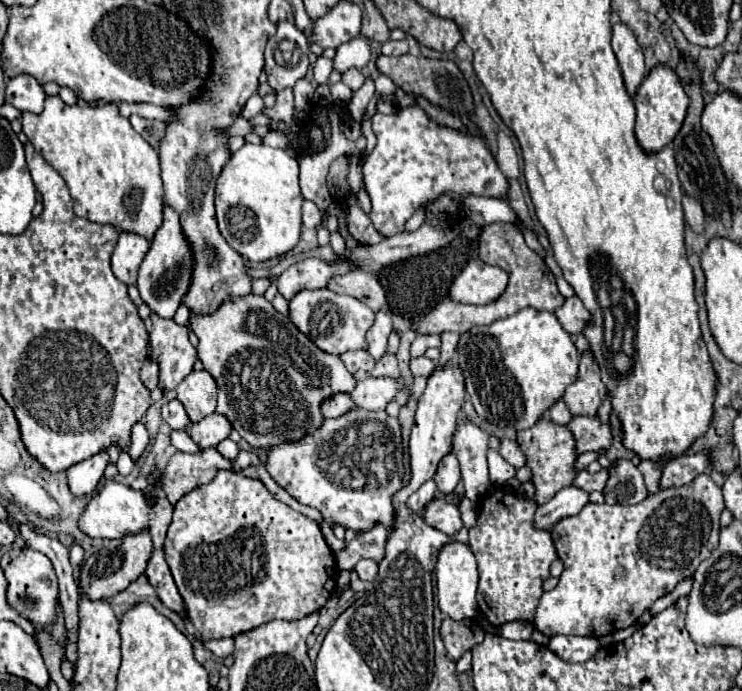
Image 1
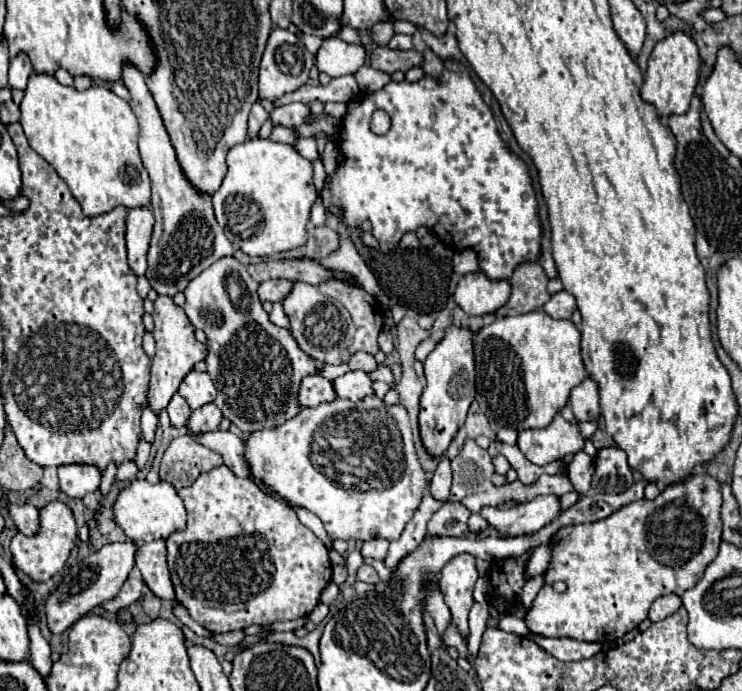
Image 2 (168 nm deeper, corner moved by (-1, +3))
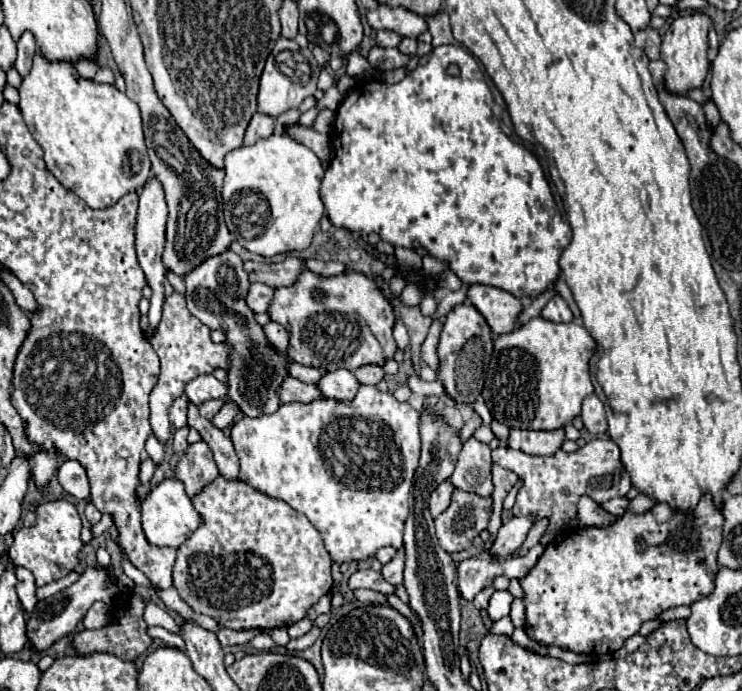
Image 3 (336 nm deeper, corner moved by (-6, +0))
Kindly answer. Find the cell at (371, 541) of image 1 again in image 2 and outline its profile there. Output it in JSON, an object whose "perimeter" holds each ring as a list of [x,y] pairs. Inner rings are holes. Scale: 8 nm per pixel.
{"perimeter":[[[373,538],[373,540],[363,542],[363,546],[361,546],[361,554],[363,554],[363,558],[385,560],[385,556],[387,556],[387,548],[389,548],[389,542],[387,542],[387,540],[383,540],[383,538]]]}

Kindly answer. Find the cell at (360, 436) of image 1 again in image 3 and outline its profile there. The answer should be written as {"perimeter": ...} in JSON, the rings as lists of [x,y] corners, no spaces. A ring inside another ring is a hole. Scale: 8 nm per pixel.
{"perimeter":[[[362,385],[352,401],[338,401],[338,399],[316,399],[312,403],[284,403],[276,413],[272,415],[258,415],[256,419],[252,417],[242,417],[232,425],[230,439],[234,443],[236,455],[240,459],[240,479],[244,479],[248,485],[252,485],[256,491],[272,497],[272,499],[282,499],[286,501],[292,509],[298,513],[304,513],[308,521],[320,531],[324,545],[330,553],[330,557],[342,565],[342,563],[352,563],[352,561],[362,561],[368,557],[374,557],[380,547],[402,547],[402,533],[404,533],[404,521],[408,517],[408,493],[414,483],[414,471],[418,467],[418,457],[420,457],[420,435],[418,435],[418,417],[420,413],[410,405],[410,403],[400,403],[394,399],[390,393],[382,393],[376,387]],[[362,425],[368,425],[368,431],[362,433]]]}

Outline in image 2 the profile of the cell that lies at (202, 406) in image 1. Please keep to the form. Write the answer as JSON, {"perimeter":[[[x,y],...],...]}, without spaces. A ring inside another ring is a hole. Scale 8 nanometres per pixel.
{"perimeter":[[[191,370],[183,378],[183,382],[179,386],[179,394],[187,400],[191,410],[197,410],[203,404],[209,404],[215,400],[215,386],[213,386],[213,380],[209,378],[207,372]]]}

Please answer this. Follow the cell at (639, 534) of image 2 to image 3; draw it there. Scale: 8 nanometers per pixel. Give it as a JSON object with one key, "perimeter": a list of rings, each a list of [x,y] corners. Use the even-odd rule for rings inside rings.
{"perimeter":[[[704,495],[694,509],[694,517],[674,513],[666,503],[660,503],[642,515],[624,513],[608,527],[574,527],[558,533],[546,545],[536,565],[520,579],[526,607],[524,631],[538,643],[568,647],[568,651],[580,655],[598,657],[614,653],[628,637],[640,631],[644,621],[658,619],[660,613],[670,607],[692,605],[714,591],[722,523],[724,517],[712,505],[712,497]]]}

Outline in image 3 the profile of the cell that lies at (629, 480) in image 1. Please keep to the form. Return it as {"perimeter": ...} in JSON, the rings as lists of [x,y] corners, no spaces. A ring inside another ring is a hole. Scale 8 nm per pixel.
{"perimeter":[[[592,439],[574,453],[556,451],[550,457],[536,457],[510,447],[498,447],[492,451],[492,459],[504,469],[516,473],[522,481],[512,513],[516,517],[534,515],[538,521],[548,517],[550,523],[540,539],[540,545],[548,545],[552,537],[556,537],[568,521],[576,517],[576,505],[582,495],[592,497],[598,503],[606,503],[608,499],[624,497],[630,489],[630,477],[620,461],[620,449],[612,439]]]}

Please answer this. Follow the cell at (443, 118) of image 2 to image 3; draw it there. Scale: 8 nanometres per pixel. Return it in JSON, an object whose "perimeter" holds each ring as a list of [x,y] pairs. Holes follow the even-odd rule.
{"perimeter":[[[460,45],[434,47],[426,65],[418,65],[400,83],[394,83],[394,85],[376,81],[376,79],[356,83],[336,111],[336,123],[332,129],[332,147],[334,147],[334,157],[322,179],[322,203],[326,207],[326,213],[332,225],[344,227],[348,231],[356,231],[362,237],[370,233],[378,233],[382,241],[388,241],[394,247],[424,247],[428,255],[444,261],[448,269],[454,271],[464,285],[474,285],[474,283],[492,285],[492,287],[512,293],[518,299],[536,299],[540,293],[544,293],[546,289],[550,289],[556,283],[560,275],[560,267],[558,267],[560,239],[572,239],[570,223],[564,221],[562,215],[556,211],[556,203],[554,203],[550,185],[544,177],[544,171],[536,155],[530,149],[526,149],[522,143],[514,143],[510,137],[502,133],[498,119],[492,115],[492,93],[484,81],[484,73],[476,57],[468,49]],[[450,63],[456,63],[460,67],[460,73],[456,77],[446,73],[446,67]]]}

